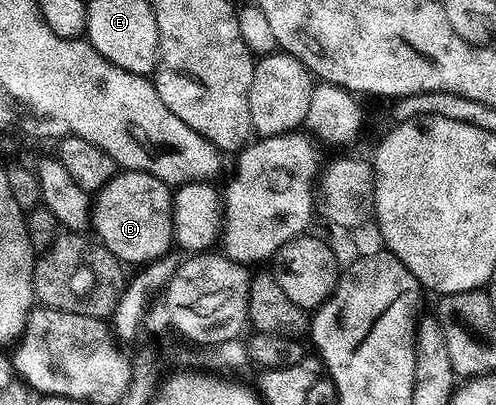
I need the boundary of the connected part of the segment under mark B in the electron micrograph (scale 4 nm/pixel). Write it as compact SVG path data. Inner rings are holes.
M119 171L108 186L101 188L93 201L92 228L96 230L97 239L123 265L138 264L145 266L161 256L167 255L176 244L174 237L174 198L171 185L160 178L143 172Z

